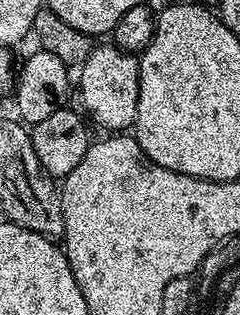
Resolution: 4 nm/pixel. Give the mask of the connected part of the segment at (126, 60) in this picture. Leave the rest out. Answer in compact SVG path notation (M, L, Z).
M95 45L91 49L88 60L80 67L76 78L76 94L82 97L81 109L91 123L103 126L106 132L126 132L136 120L136 104L138 103L138 58L127 54L119 46Z

